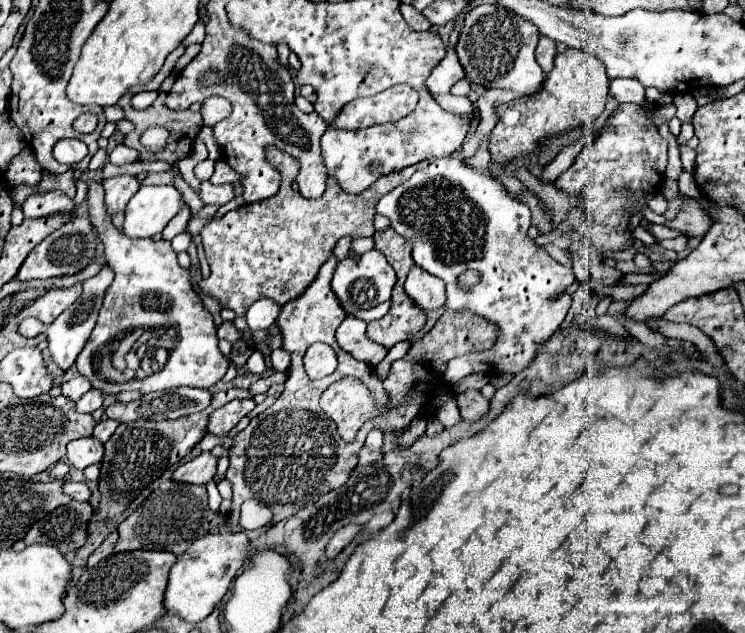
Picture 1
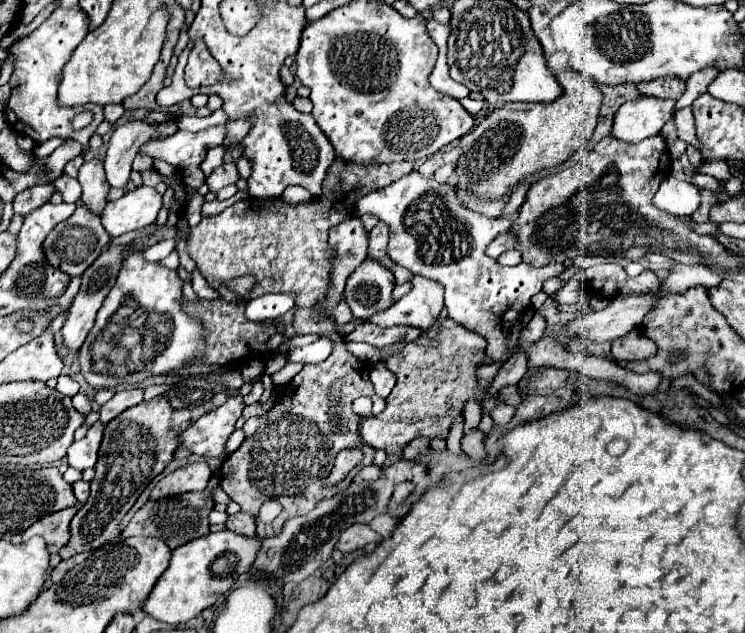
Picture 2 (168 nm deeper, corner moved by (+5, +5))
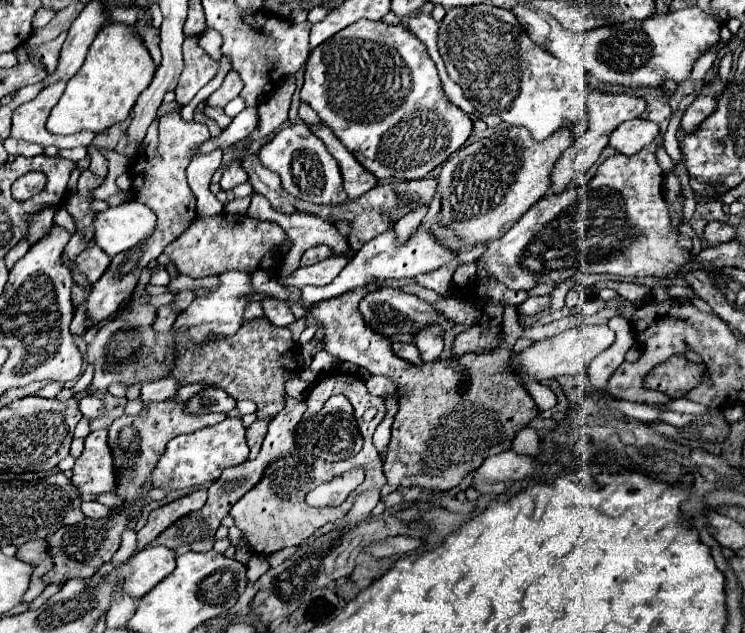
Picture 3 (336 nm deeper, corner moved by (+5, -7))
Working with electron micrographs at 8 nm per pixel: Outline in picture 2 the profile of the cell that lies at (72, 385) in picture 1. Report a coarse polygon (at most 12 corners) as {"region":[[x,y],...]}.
{"region":[[58,376],[56,390],[76,396],[80,386],[70,376]]}

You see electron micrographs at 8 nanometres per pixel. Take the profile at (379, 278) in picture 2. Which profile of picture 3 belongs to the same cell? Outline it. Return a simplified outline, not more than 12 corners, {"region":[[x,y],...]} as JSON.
{"region":[[396,288],[368,292],[358,306],[382,336],[454,324],[432,304]]}

